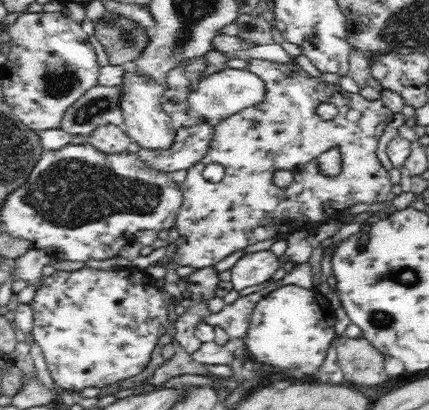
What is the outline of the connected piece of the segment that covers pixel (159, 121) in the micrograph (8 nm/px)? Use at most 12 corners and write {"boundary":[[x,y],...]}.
{"boundary":[[127,72],[126,136],[144,150],[170,150],[177,123],[162,111],[165,87]]}

